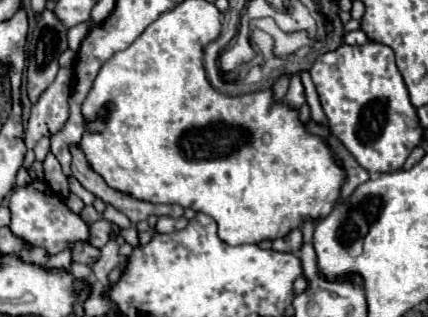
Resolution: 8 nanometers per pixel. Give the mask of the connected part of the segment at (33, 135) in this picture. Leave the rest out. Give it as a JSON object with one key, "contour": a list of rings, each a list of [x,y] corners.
{"contour":[[[60,67],[54,83],[40,95],[38,103],[30,111],[28,127],[26,127],[26,147],[32,149],[40,137],[50,137],[62,129],[70,115],[68,95],[70,95],[72,69]]]}

